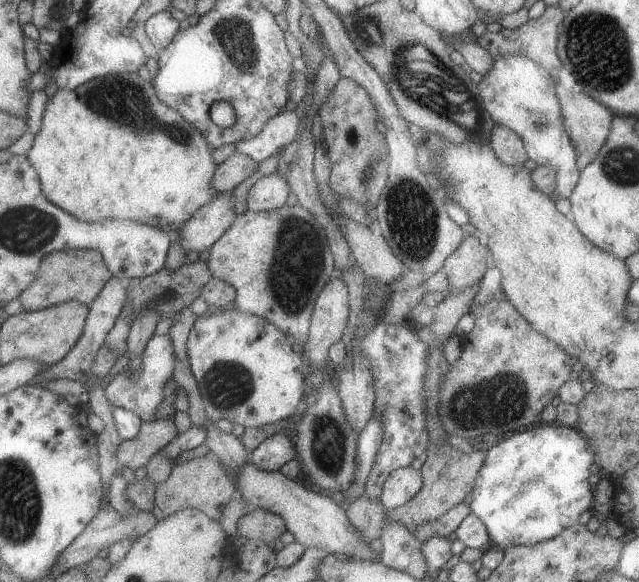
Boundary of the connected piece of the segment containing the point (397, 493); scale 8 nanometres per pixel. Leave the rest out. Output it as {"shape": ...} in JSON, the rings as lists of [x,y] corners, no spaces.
{"shape":[[[412,466],[395,469],[385,479],[380,501],[386,511],[408,503],[423,486],[423,477]]]}

